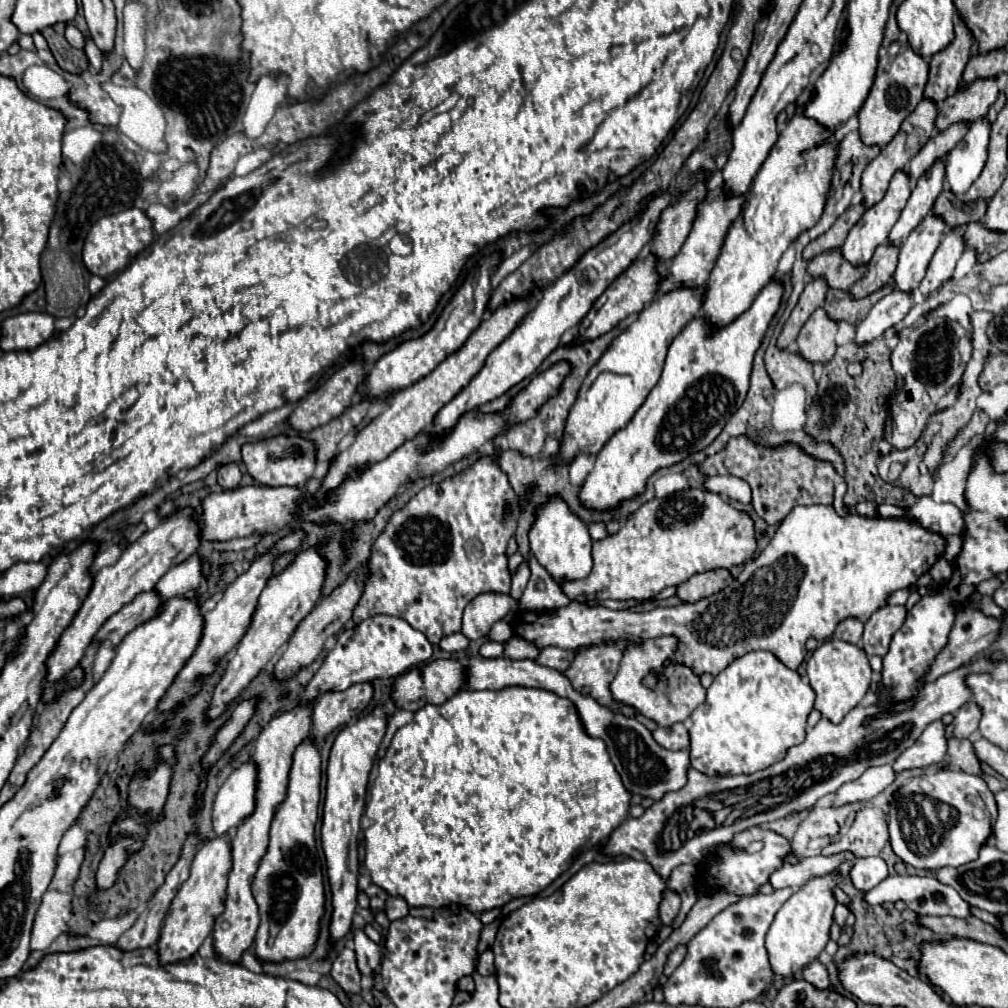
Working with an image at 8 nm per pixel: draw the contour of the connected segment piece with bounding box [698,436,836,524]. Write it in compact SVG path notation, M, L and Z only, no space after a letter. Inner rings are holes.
M736 436L730 438L720 452L708 456L698 468L704 476L730 474L746 480L752 488L752 506L766 524L782 522L794 506L832 504L834 498L834 478L836 478L834 466L830 462L806 454L800 446L792 442L774 448L764 448L754 444L746 436Z

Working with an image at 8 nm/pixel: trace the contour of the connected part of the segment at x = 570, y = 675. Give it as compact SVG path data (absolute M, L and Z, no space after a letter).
M620 638L620 640L610 640L610 642L602 642L602 644L592 644L592 646L586 646L586 648L578 648L576 650L576 656L574 660L570 662L570 666L562 672L572 688L584 696L592 696L600 706L606 706L610 708L614 714L624 714L628 718L634 718L636 716L636 708L632 706L626 706L622 702L618 702L612 692L610 692L610 682L614 680L618 668L620 668L620 660L622 660L622 654L628 646L628 640L626 638Z

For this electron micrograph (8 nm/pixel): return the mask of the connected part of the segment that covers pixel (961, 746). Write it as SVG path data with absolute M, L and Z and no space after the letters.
M948 738L948 754L950 754L950 766L956 766L968 774L982 774L980 762L974 754L970 740Z

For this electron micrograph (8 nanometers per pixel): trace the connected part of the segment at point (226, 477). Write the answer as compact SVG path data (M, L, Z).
M230 462L230 464L224 464L218 468L218 484L226 490L236 488L240 478L242 478L242 472L240 472L240 466L236 462Z

